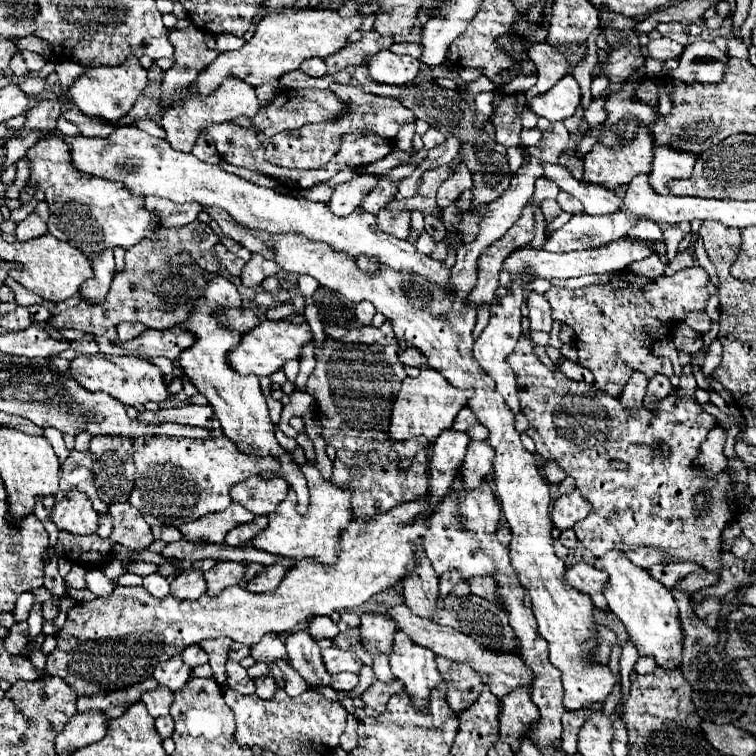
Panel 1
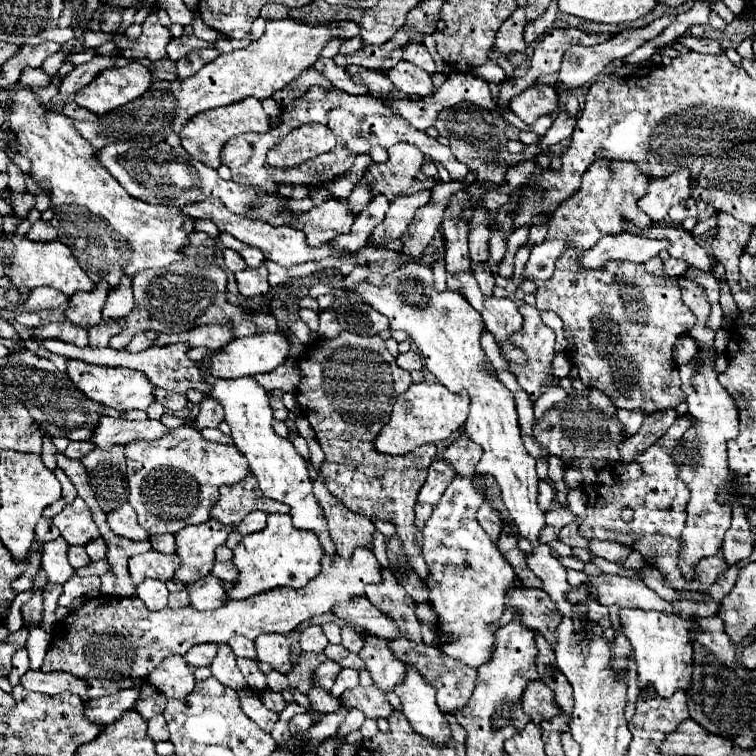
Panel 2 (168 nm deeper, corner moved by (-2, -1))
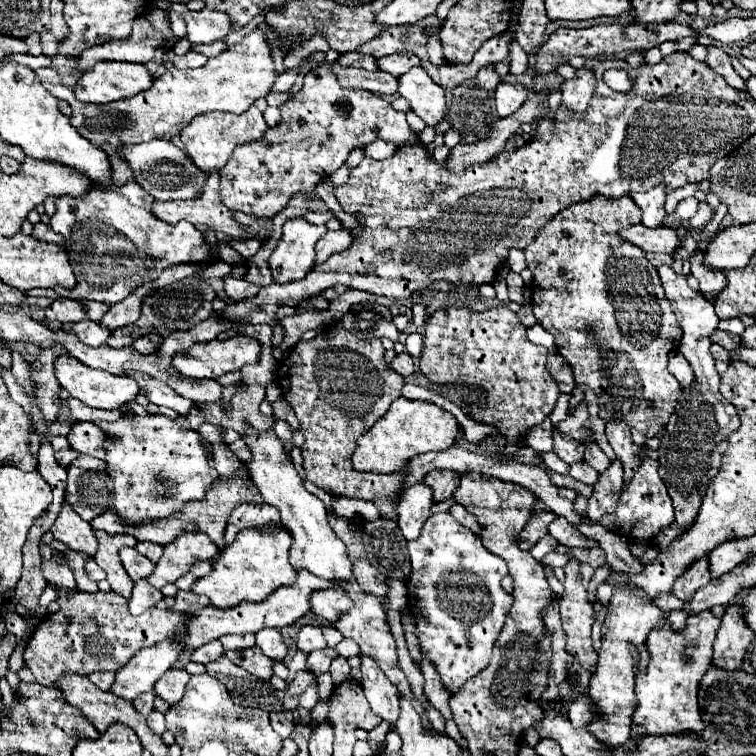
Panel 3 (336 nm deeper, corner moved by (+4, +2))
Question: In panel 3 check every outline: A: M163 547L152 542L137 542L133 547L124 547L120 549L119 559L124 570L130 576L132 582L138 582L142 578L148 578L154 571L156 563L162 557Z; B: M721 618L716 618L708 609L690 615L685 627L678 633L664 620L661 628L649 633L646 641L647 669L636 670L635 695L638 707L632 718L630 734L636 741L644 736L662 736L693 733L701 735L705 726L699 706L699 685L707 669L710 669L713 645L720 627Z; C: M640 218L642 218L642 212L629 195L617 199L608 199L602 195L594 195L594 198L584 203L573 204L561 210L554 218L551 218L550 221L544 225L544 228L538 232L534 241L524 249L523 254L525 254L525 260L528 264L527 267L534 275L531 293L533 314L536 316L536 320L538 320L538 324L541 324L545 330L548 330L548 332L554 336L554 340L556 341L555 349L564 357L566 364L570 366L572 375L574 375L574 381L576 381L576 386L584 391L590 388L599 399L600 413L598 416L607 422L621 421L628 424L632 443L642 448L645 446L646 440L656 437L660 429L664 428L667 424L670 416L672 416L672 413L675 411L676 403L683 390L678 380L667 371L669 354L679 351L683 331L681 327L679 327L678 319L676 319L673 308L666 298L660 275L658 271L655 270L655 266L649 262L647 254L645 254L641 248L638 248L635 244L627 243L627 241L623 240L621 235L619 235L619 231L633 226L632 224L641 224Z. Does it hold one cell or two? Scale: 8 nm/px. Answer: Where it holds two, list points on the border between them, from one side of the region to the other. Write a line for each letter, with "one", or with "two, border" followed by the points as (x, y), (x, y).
A: two, border (133, 546), (139, 553), (155, 563)
B: one
C: one

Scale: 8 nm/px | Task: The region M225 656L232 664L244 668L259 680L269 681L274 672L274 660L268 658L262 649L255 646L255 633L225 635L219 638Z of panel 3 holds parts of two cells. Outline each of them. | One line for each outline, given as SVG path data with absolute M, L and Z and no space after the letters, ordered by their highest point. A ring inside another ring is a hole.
M255 633L225 635L219 640L224 651L243 650L255 646Z
M258 646L248 647L243 650L225 651L225 656L229 658L232 664L244 668L259 680L269 681L274 674L272 671L274 660L262 653L262 649Z

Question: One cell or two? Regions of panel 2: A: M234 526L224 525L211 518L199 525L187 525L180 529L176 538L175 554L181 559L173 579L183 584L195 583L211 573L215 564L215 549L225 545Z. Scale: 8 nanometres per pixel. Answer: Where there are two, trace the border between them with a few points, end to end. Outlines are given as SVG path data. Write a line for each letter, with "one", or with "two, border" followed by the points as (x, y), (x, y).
A: one

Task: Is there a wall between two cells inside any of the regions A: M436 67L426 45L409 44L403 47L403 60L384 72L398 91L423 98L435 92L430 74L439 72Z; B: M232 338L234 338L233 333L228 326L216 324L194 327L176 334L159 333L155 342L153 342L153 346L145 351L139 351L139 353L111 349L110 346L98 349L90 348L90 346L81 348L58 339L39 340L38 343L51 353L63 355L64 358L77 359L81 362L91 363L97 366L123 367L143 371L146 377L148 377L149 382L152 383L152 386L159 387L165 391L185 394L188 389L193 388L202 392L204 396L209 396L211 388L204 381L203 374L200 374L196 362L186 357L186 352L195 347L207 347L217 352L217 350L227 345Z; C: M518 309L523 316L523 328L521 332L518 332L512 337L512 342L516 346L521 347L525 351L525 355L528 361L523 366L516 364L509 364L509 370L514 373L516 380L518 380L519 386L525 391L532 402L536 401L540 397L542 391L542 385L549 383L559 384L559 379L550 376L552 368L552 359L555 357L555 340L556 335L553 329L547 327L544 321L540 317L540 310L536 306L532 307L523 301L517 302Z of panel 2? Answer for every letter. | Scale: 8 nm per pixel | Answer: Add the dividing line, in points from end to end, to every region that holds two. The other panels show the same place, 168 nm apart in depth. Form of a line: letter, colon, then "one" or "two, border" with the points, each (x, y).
A: two, border (403, 60), (416, 64), (429, 74)
B: two, border (153, 346), (182, 342), (186, 343), (190, 348)
C: one

